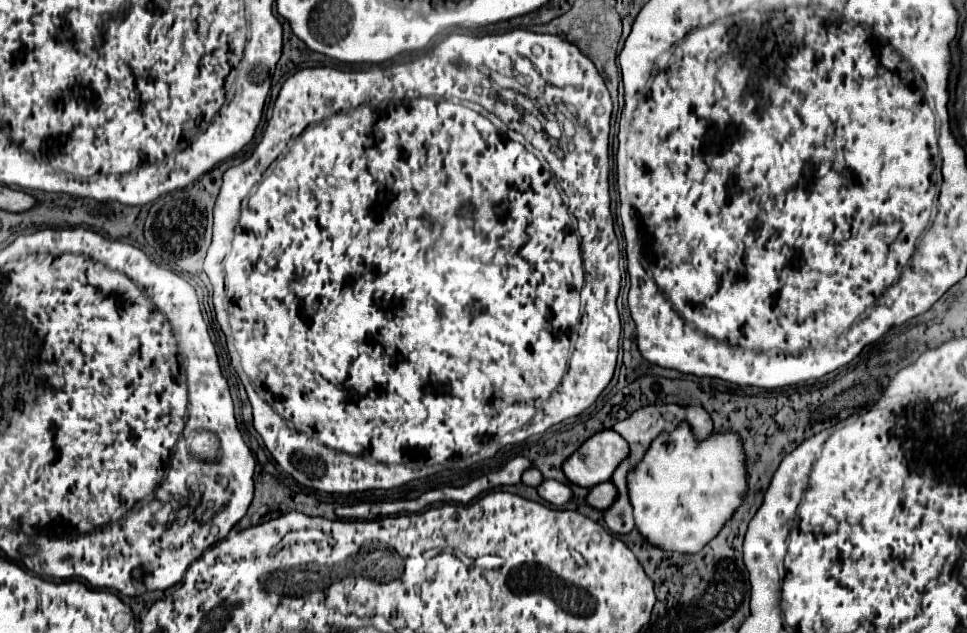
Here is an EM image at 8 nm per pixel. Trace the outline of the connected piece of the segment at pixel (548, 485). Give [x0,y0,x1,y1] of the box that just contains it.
[538,480,572,506]

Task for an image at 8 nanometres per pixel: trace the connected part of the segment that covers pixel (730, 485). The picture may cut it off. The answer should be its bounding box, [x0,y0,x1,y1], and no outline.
[628,424,742,552]

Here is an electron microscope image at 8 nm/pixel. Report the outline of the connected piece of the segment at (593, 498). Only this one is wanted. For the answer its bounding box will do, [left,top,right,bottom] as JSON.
[586,482,618,510]

